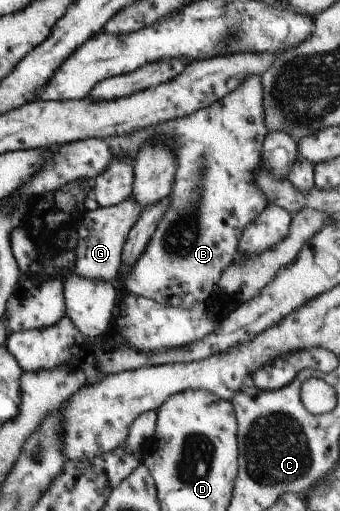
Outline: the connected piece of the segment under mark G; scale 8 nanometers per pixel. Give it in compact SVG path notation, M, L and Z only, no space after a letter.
M132 196L110 208L97 208L95 212L85 211L76 228L75 266L67 273L93 281L117 283L122 268L121 254L130 229L139 219L141 209Z

